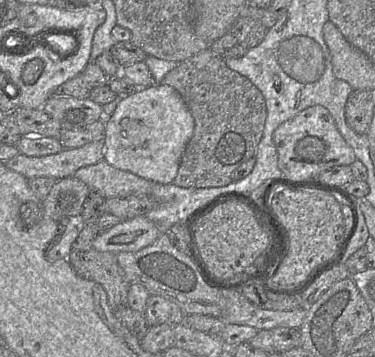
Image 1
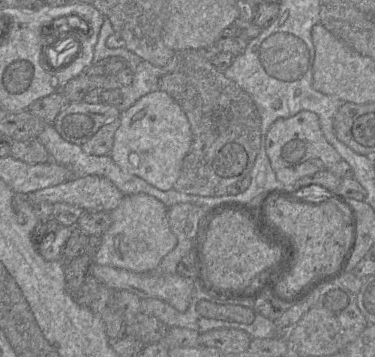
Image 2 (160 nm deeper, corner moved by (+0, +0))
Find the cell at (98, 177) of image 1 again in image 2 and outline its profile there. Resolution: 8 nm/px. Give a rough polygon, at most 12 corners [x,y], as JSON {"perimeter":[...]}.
{"perimeter":[[73,177],[27,195],[38,202],[112,211],[123,198],[107,178]]}

